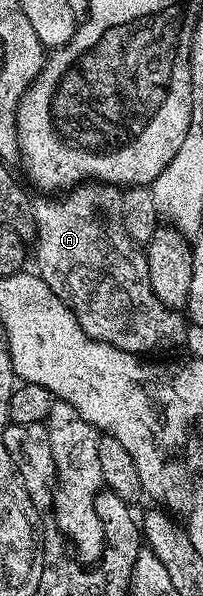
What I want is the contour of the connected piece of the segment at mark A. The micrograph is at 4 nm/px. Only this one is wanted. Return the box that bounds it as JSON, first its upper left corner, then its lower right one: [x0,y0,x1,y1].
[34,183,187,355]

